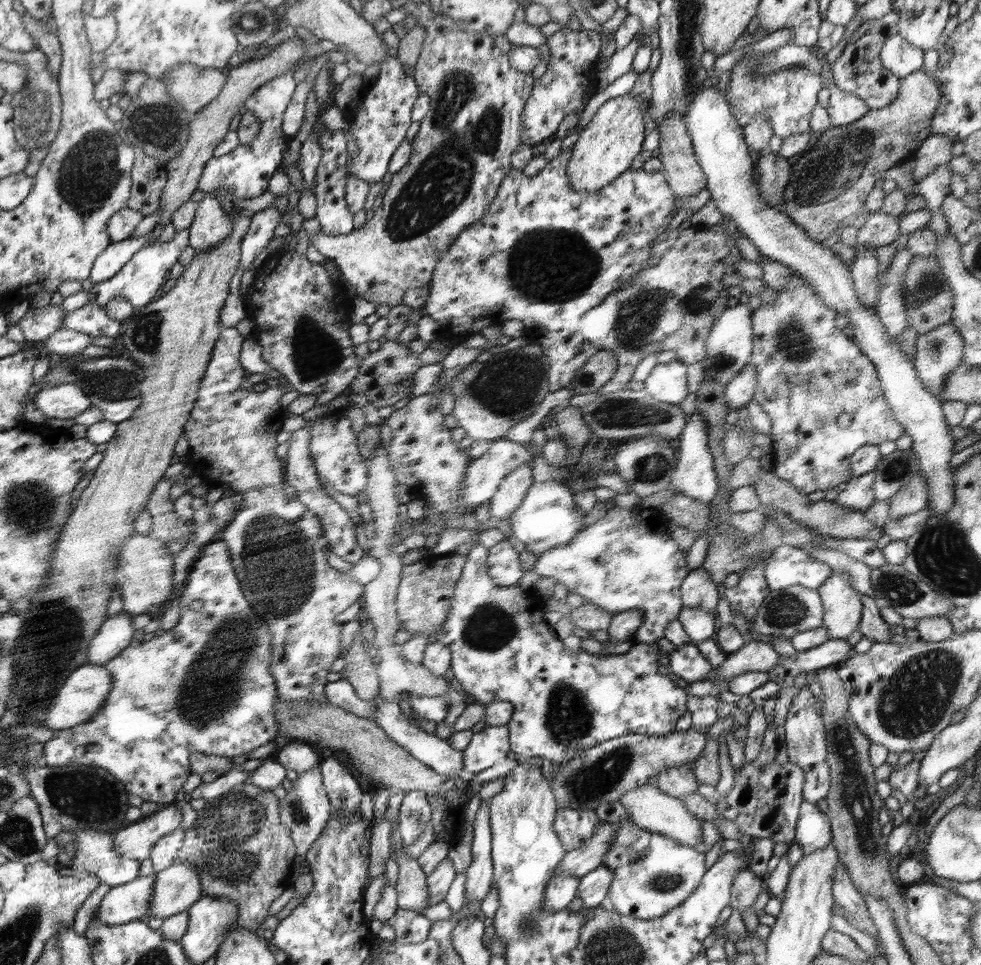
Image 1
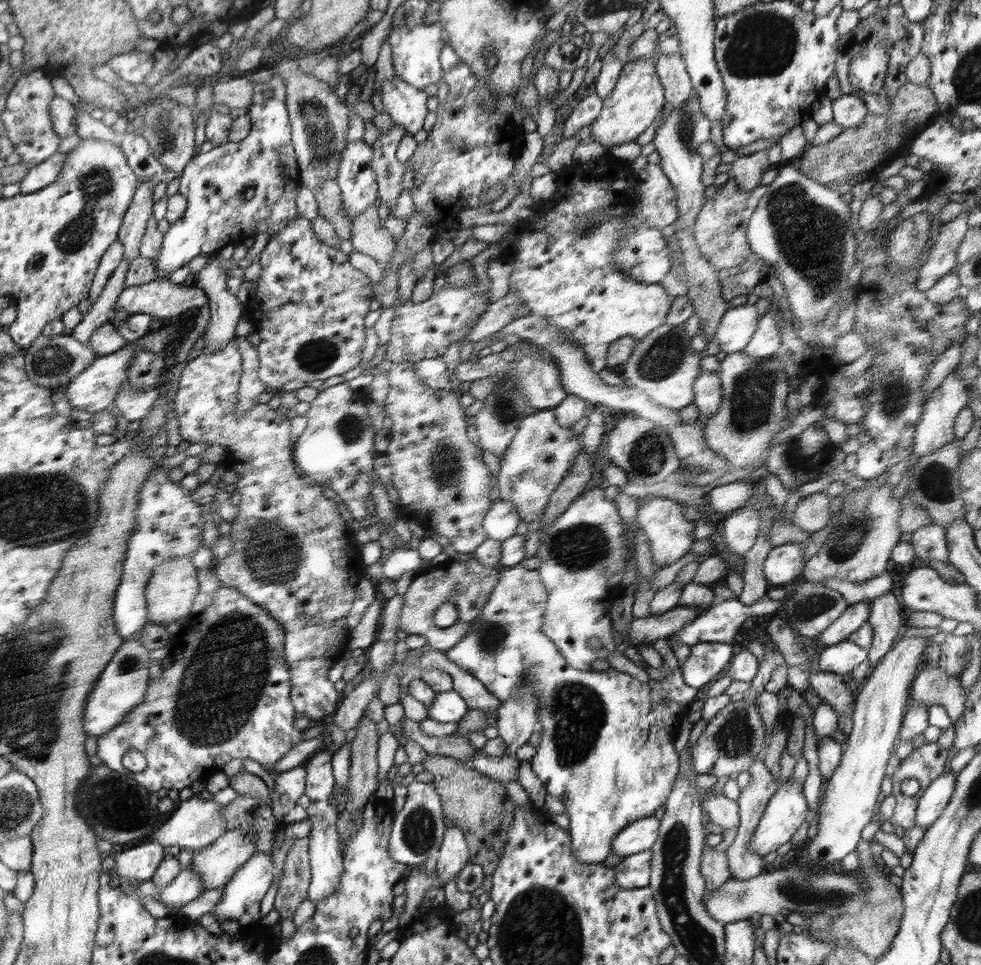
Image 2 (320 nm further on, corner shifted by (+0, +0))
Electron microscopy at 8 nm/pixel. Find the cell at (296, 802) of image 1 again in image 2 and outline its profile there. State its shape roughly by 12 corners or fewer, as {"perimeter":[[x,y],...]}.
{"perimeter":[[312,801],[306,820],[316,903],[333,894],[344,872],[335,825],[339,810]]}

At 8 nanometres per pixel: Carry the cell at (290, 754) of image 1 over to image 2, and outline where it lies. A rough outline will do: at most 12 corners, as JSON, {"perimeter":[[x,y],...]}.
{"perimeter":[[330,750],[314,753],[303,765],[305,794],[331,801],[335,788]]}

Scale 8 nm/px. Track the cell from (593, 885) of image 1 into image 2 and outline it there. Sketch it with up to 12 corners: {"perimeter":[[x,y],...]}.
{"perimeter":[[648,849],[614,866],[616,884],[625,889],[648,887]]}

